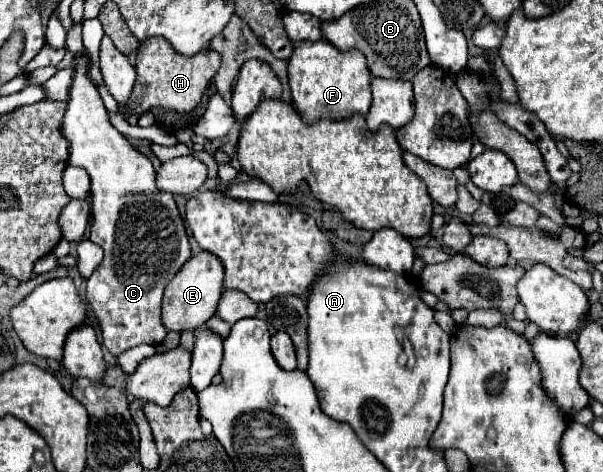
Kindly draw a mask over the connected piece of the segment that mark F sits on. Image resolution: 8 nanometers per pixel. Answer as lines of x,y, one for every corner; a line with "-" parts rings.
302,41
294,45
288,59
288,83
292,91
292,101
302,121
314,125
320,119
350,119
352,115
366,115
372,103
370,93
370,71
366,67
366,57
354,51
338,51
332,43

